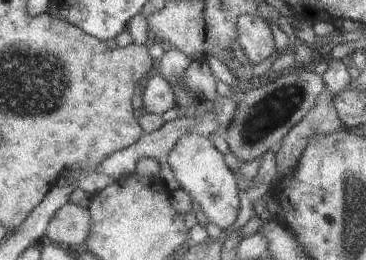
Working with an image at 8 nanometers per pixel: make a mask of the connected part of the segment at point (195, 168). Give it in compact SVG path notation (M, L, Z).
M187 132L175 142L169 152L168 164L181 189L194 200L195 207L210 223L219 226L224 232L230 230L239 213L239 186L234 174L224 163L224 155L216 149L212 138L195 132Z

